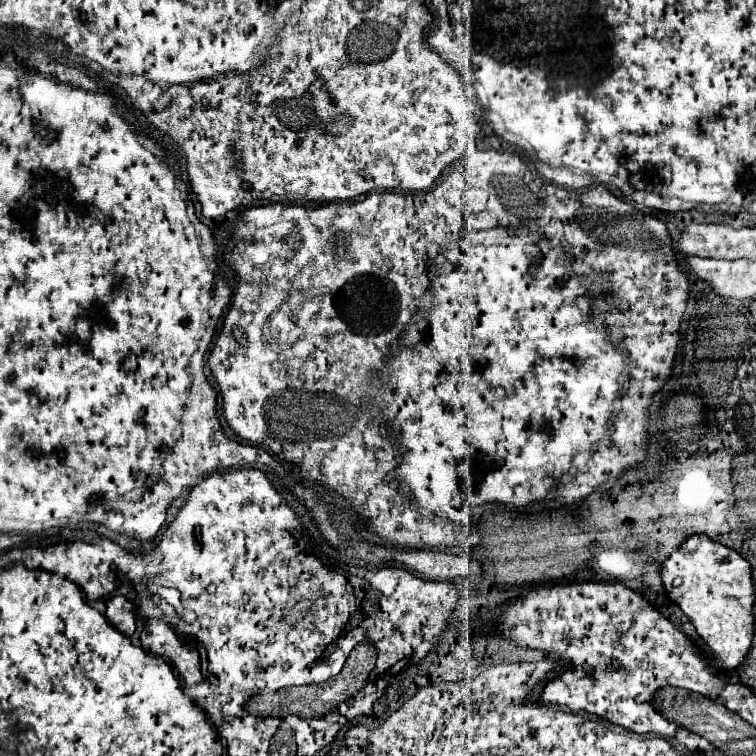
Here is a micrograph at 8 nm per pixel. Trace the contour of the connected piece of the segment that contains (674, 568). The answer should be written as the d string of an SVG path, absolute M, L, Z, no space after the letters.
M696 534L686 538L686 542L664 560L660 566L660 580L668 600L684 612L722 668L734 670L740 666L754 634L754 588L750 564L734 550L712 542L708 536Z

